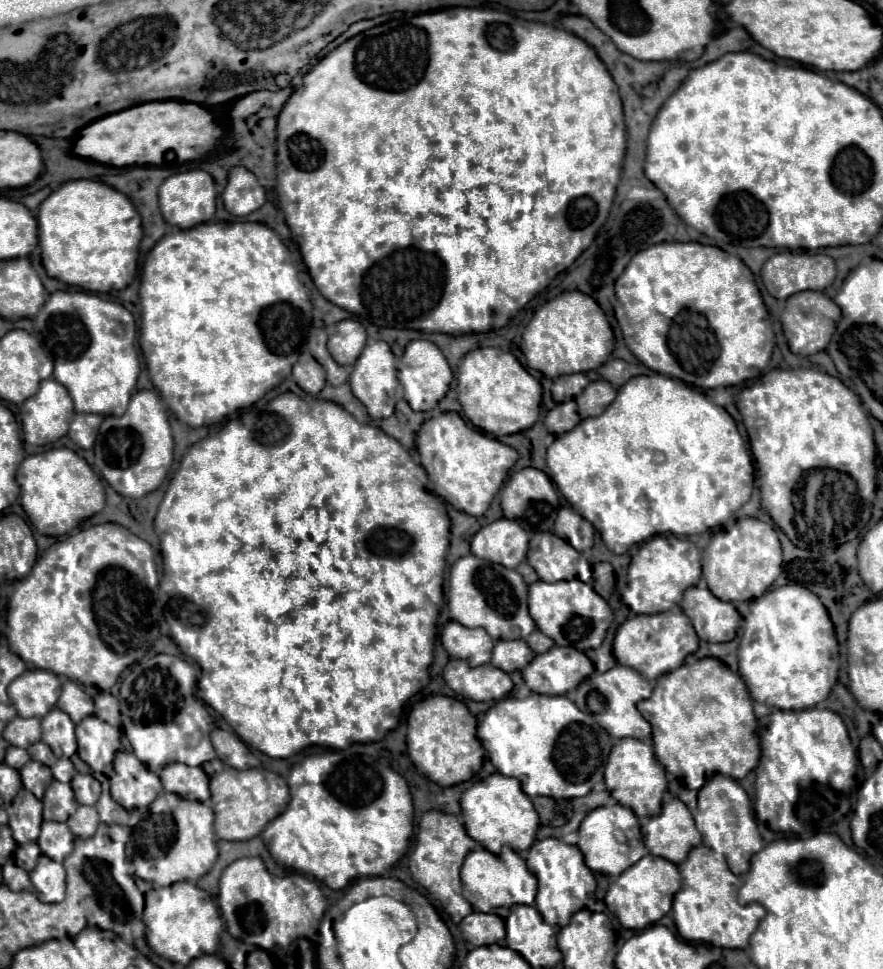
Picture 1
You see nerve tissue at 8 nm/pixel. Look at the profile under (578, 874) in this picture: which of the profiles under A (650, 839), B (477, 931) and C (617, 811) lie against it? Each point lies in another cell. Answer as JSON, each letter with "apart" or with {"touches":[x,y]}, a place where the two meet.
{"A":"apart","B":"apart","C":{"touches":[585,862]}}

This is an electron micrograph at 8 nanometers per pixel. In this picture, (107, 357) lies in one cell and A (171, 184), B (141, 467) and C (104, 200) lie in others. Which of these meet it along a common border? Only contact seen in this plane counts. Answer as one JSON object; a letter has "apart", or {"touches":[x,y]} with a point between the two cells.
{"A":"apart","B":{"touches":[127,404]},"C":{"touches":[86,290]}}

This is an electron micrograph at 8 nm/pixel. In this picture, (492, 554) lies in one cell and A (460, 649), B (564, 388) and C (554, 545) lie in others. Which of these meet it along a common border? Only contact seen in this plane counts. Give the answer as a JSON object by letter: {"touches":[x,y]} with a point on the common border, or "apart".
{"A":"apart","B":"apart","C":{"touches":[528,546]}}

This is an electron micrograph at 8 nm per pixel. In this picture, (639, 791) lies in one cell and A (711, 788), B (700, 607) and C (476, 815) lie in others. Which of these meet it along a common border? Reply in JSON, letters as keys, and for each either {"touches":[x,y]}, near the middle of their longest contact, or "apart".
{"A":"apart","B":"apart","C":"apart"}

